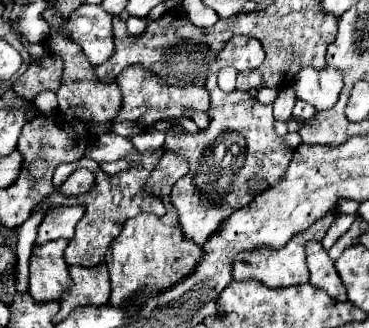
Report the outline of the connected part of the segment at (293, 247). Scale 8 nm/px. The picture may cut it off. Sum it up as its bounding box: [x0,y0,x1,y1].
[231,212,335,288]

